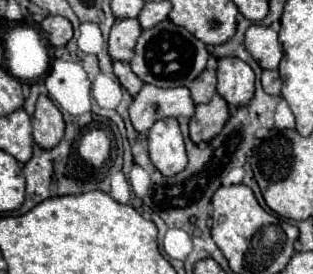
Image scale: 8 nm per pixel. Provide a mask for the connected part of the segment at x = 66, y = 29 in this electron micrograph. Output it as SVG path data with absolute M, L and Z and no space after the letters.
M45 17L41 21L41 29L53 47L65 47L73 37L73 27L65 17Z

